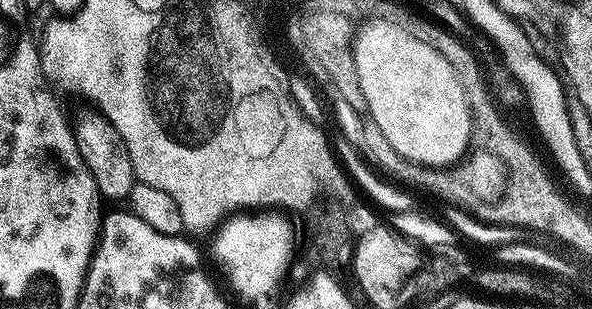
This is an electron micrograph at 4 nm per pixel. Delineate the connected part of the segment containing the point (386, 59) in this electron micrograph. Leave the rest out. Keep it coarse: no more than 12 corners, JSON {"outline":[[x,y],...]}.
{"outline":[[367,22],[356,73],[398,155],[446,169],[474,129],[452,65]]}

